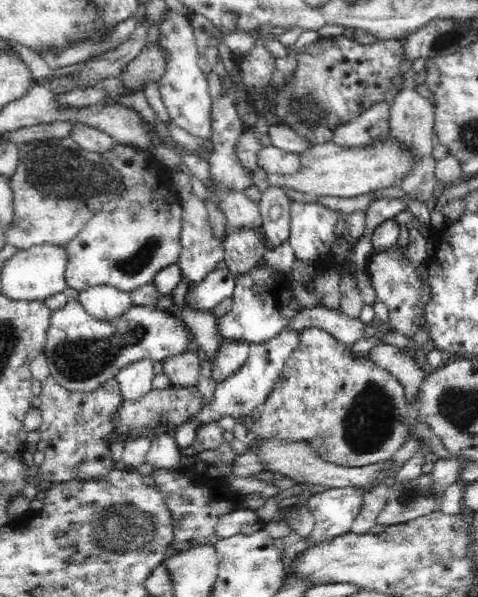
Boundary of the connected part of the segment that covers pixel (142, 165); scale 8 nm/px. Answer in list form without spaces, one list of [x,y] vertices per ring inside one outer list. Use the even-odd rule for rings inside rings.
[[[117,144],[115,149],[111,149],[111,151],[103,153],[102,157],[105,158],[105,160],[109,162],[109,165],[113,166],[113,169],[116,170],[120,176],[120,185],[124,185],[124,189],[122,193],[115,196],[115,199],[109,195],[109,199],[111,199],[111,201],[103,202],[98,213],[93,217],[90,217],[89,221],[85,224],[85,227],[70,241],[69,244],[66,245],[67,271],[65,271],[65,281],[67,282],[67,286],[76,289],[76,291],[83,291],[83,289],[97,287],[98,285],[109,285],[111,287],[120,289],[120,291],[131,294],[133,291],[135,291],[135,289],[139,289],[139,287],[142,285],[153,284],[154,277],[163,268],[166,268],[168,265],[178,263],[178,259],[182,250],[182,245],[180,244],[180,233],[182,229],[182,207],[179,203],[177,194],[173,193],[173,190],[171,190],[171,174],[169,174],[171,170],[163,163],[157,161],[149,150],[132,146],[130,144]],[[131,202],[139,203],[139,211],[137,211],[137,213],[129,212],[128,208],[123,209],[125,205],[129,207]]]

